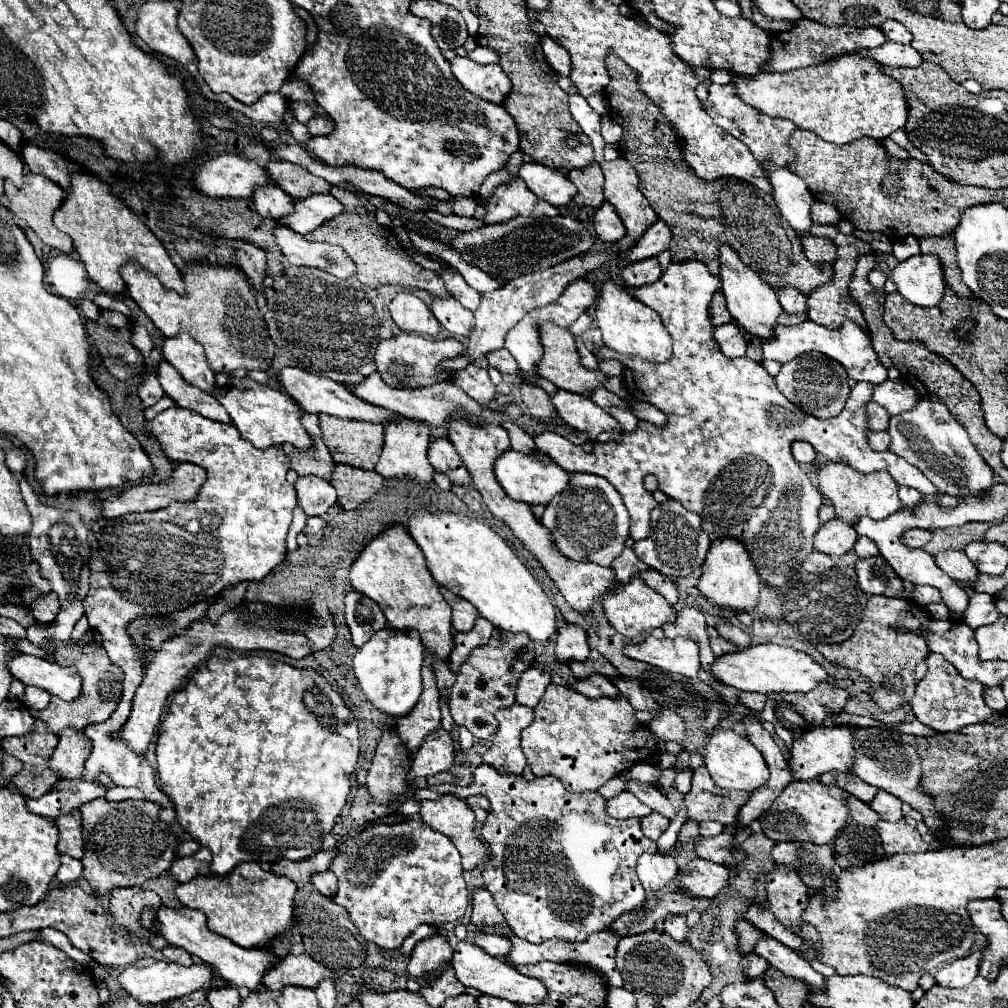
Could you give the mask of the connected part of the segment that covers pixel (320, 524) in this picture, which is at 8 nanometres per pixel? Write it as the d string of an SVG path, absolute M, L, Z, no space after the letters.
M308 517L306 527L304 527L304 533L306 533L306 537L308 537L308 539L312 539L312 541L314 541L314 545L318 545L318 543L320 543L320 539L322 539L324 527L326 527L326 523L324 523L324 519L322 519L322 517Z

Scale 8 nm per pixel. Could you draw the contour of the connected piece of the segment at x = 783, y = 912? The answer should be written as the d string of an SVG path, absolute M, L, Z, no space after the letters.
M776 865L766 877L766 891L770 911L778 917L784 927L800 927L802 911L806 907L806 885L800 881L796 869Z

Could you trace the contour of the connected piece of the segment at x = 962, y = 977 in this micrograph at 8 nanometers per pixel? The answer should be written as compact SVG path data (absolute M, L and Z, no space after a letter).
M976 951L964 959L952 961L950 965L936 971L936 983L942 987L966 987L978 975L978 965L982 959L982 951Z

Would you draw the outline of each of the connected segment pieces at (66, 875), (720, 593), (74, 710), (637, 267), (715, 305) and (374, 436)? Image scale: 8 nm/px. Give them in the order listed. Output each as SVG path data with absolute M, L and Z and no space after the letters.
M62 855L62 865L56 873L56 879L62 883L72 883L72 881L78 881L80 877L82 877L82 863L74 857Z
M712 539L712 545L706 553L706 561L702 565L702 577L698 581L698 589L704 597L714 601L720 607L728 607L732 611L750 611L758 603L760 593L760 577L756 565L750 561L750 553L746 553L746 545L734 539Z
M94 629L84 633L84 637L80 637L78 641L70 641L62 649L56 649L54 661L58 665L64 665L64 667L72 665L80 671L80 675L82 675L82 695L78 697L78 701L70 701L70 703L64 701L64 699L52 699L50 705L42 711L30 709L30 715L34 719L46 721L50 731L60 735L66 727L82 731L84 727L88 727L92 723L102 723L116 711L120 695L122 695L122 669L118 669L108 659L108 655L102 647L102 637Z
M648 257L648 259L642 259L642 261L626 265L620 271L618 277L628 287L642 287L642 285L658 281L660 275L662 275L662 269L660 269L658 259L656 257Z
M720 291L714 293L714 297L712 297L712 301L710 301L708 315L710 315L710 321L712 321L714 327L724 325L724 323L732 323L732 317L730 317L728 307L726 307L726 301L724 301L724 295L722 295Z
M322 413L320 429L334 463L346 463L368 471L374 469L384 445L382 425L364 421L342 421L338 417Z

